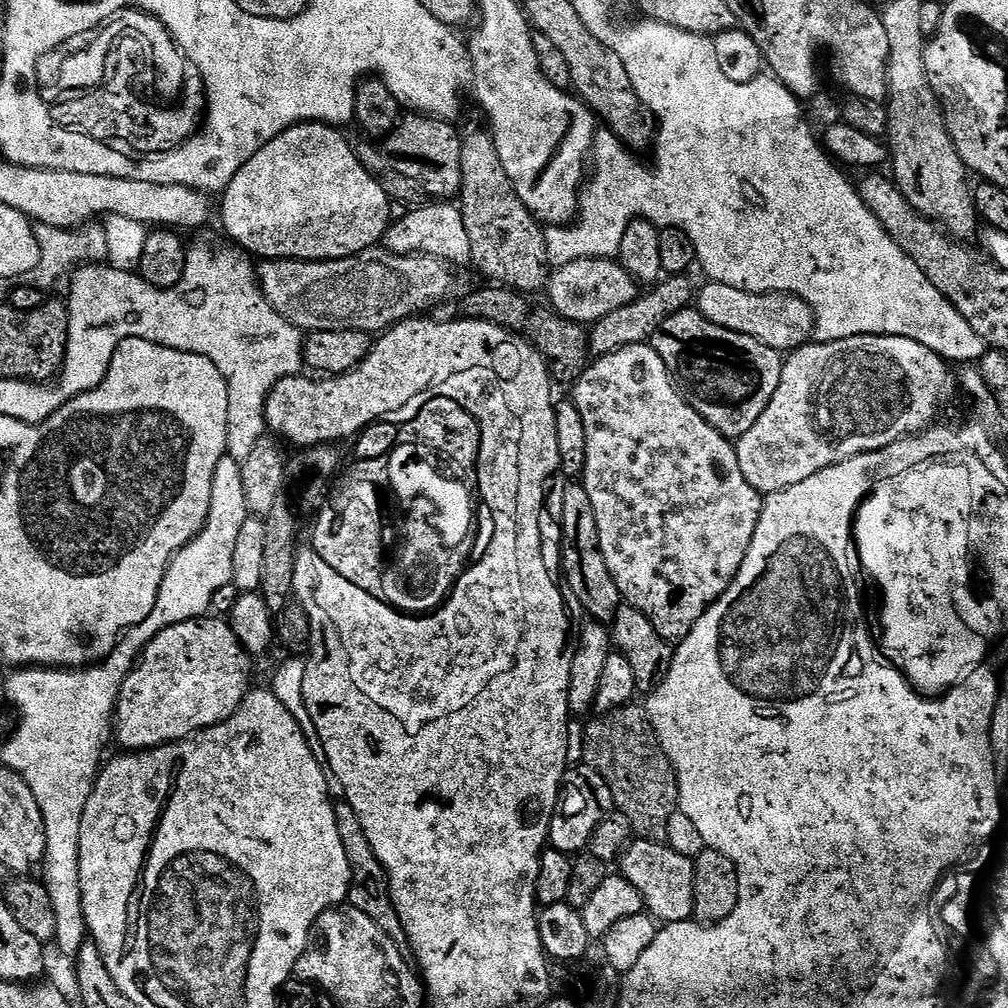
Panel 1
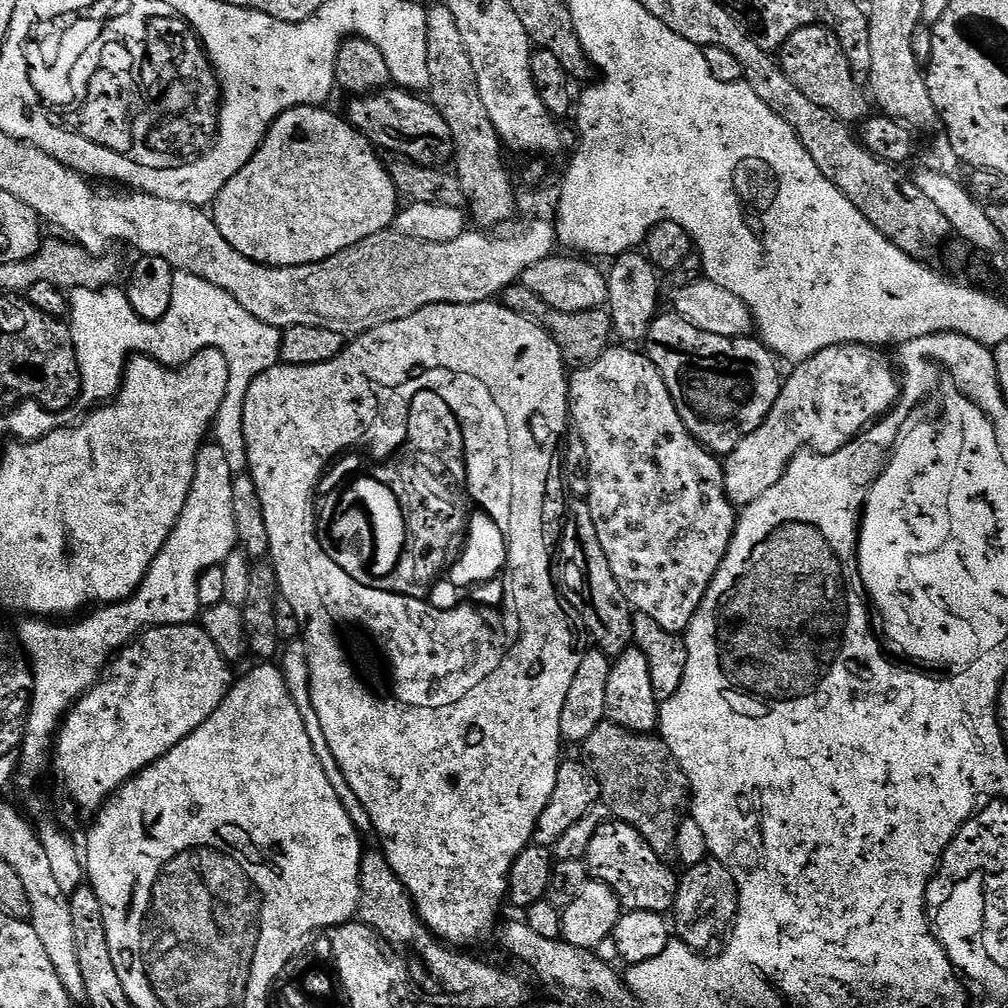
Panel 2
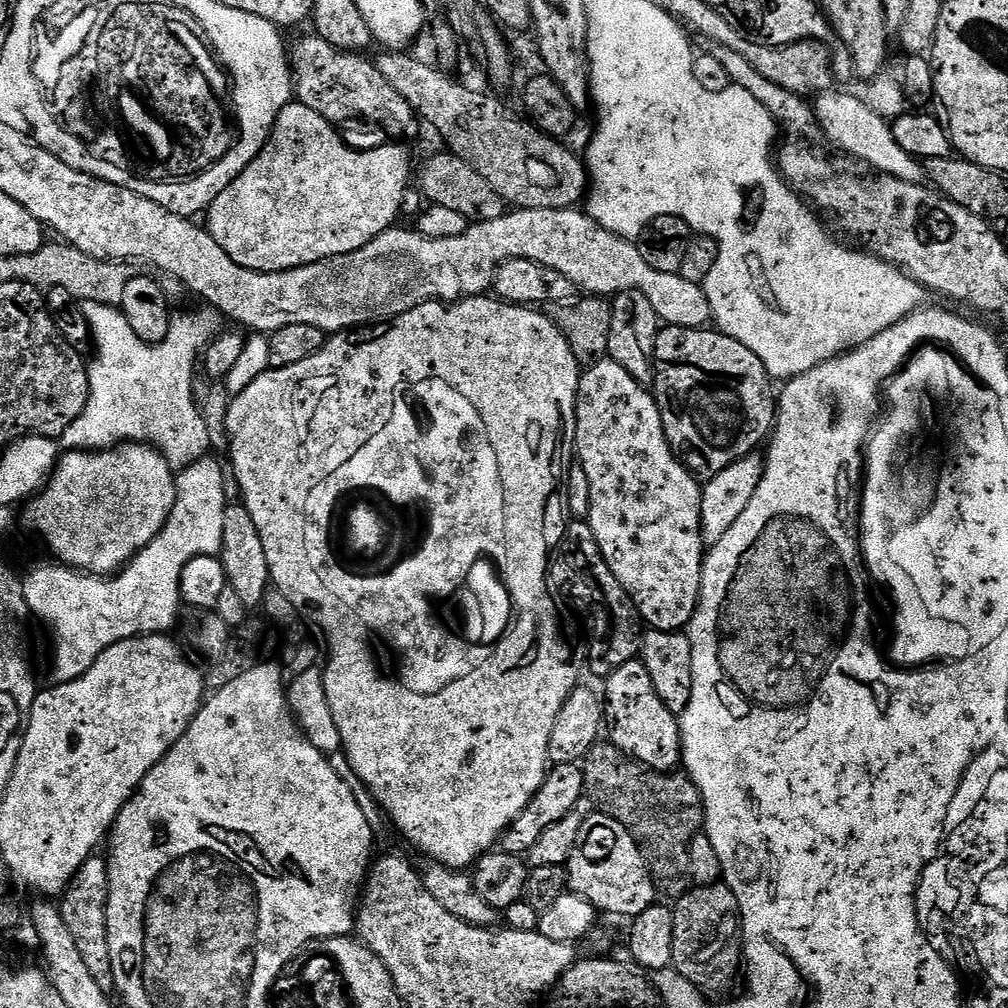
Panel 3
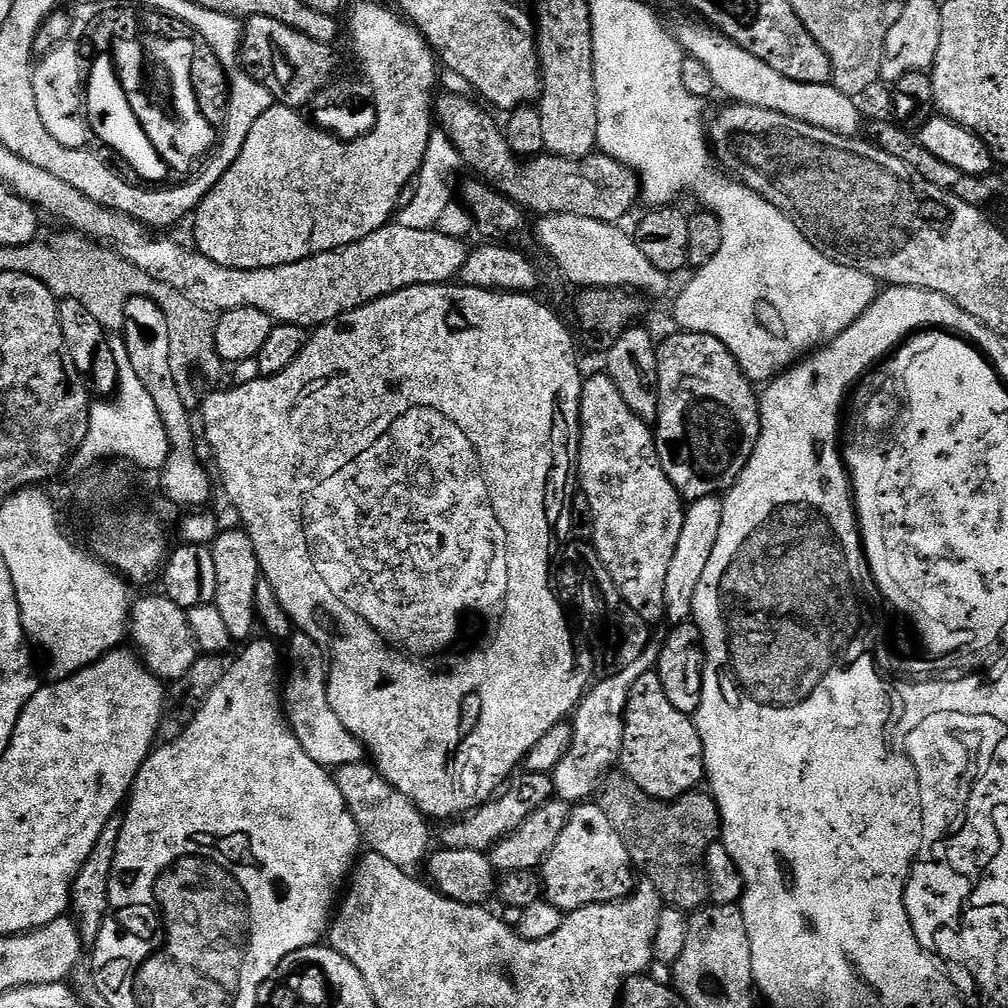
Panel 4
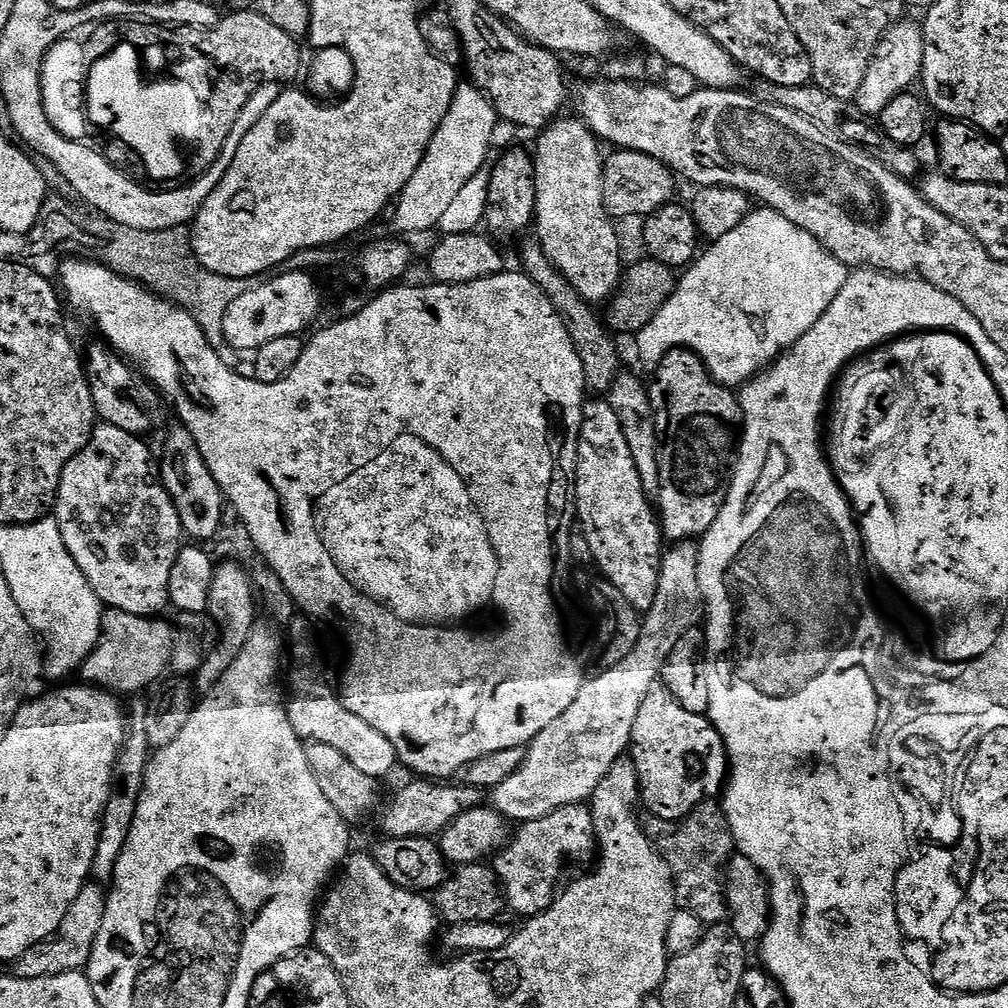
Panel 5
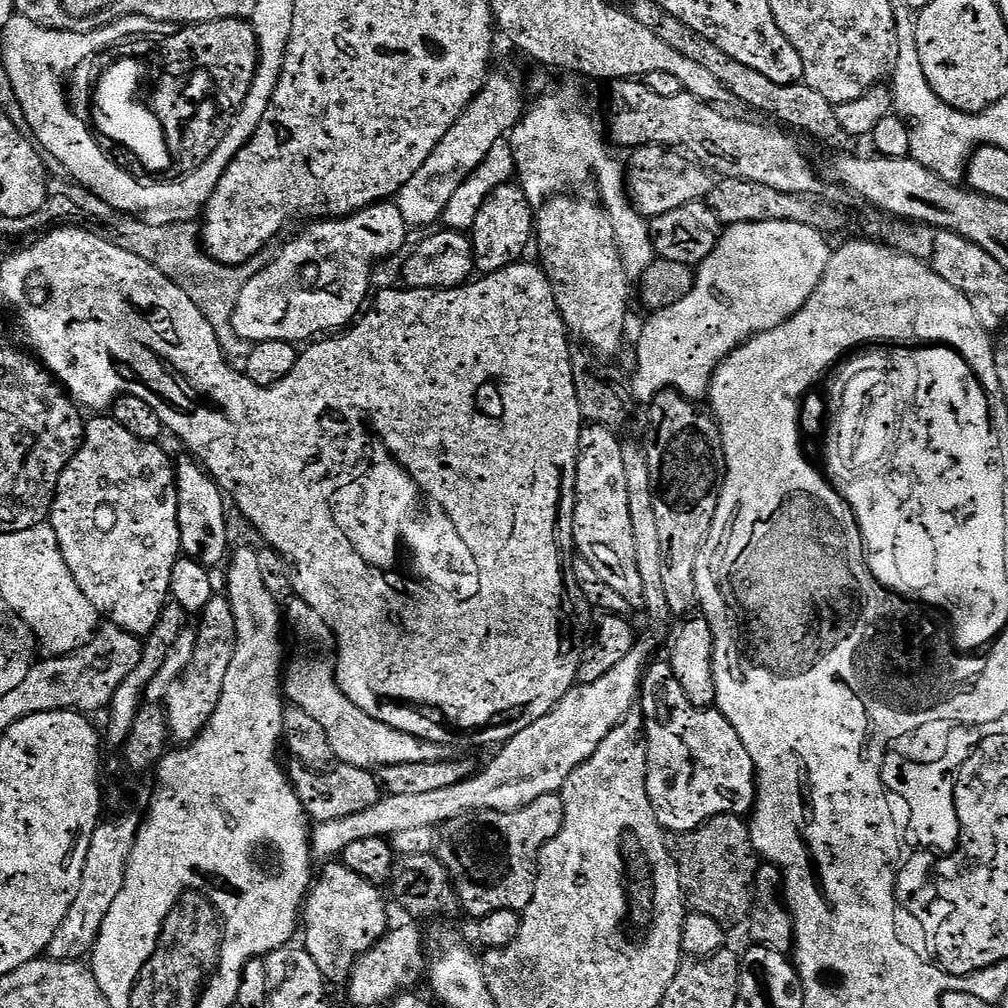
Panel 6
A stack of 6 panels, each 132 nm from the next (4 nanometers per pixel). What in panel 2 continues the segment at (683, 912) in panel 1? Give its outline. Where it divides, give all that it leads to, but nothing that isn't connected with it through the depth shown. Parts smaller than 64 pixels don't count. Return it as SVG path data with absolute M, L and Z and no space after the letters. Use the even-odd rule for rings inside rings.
M618 819L604 824L590 840L586 857L589 877L601 880L619 898L627 911L646 910L668 914L676 903L677 873L667 868L665 857L654 854L650 846L630 825Z

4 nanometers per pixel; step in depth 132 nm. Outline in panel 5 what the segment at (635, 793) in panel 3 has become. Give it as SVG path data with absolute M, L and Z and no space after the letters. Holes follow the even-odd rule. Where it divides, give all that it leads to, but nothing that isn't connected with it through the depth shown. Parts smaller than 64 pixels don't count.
M705 802L683 820L663 820L654 815L647 819L642 827L672 871L677 905L696 915L704 926L725 923L730 916L726 903L726 869L734 855L734 845L730 826L724 828L728 820L723 807L716 802Z

